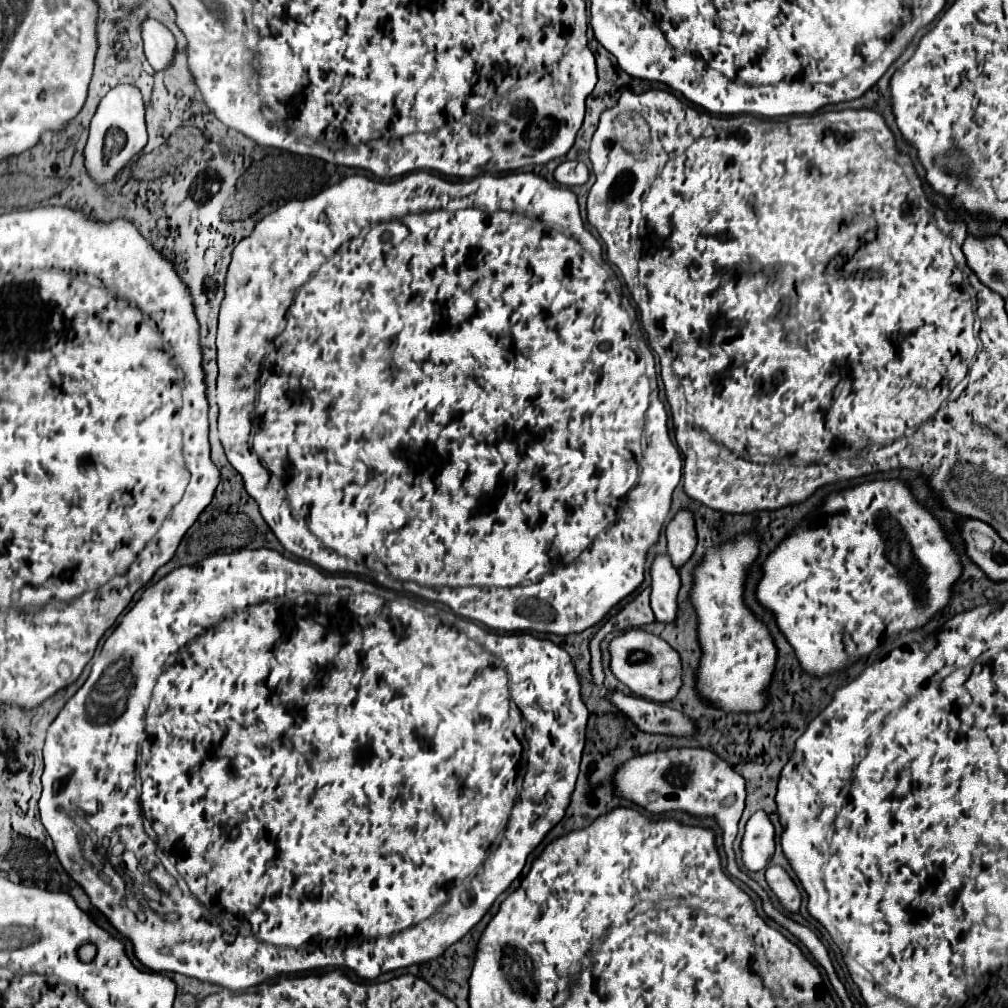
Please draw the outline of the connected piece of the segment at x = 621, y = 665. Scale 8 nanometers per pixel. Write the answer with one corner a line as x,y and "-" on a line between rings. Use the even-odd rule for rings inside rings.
631,629
625,635
615,637
609,643
609,651
611,651
611,671
613,671
613,675
623,685
627,685
633,695
649,699
649,701
667,703
679,693
679,689
683,685
681,657
661,637
655,637
653,633
647,633
643,629

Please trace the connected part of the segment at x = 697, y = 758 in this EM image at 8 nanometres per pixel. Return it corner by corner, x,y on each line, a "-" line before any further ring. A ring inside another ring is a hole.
683,747
683,749
667,749
667,751
657,751
657,753
647,753
647,755
639,755
629,759
623,767
619,767
617,777
615,777
615,787
617,787
617,795
627,797
629,801
649,809
651,813
665,813
665,811
689,811
691,815
701,815
701,817
715,817
719,827
723,829
723,845
727,851
727,869
733,877
741,879
743,883
747,883
763,901
763,909
765,913
775,919
779,925
783,925
789,933
793,933
797,939
801,939
805,943
805,947
813,953
813,957
819,961
819,965
823,965
823,969
829,975
831,985
835,987
837,995
841,997
841,1001
851,1001
845,985
839,981
835,967
831,963
829,951
827,947
821,943
821,939
805,925
793,921
791,917
787,917
781,909
777,909
771,901
771,897
767,895
767,891
755,881
751,879
745,871
739,869
737,861
735,861
735,851
733,851
733,841
737,837
737,823
739,817
745,809
745,779
725,761
721,759
717,753
709,751
709,749
701,749
701,747

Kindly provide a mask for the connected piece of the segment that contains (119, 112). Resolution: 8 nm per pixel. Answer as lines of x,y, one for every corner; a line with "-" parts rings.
121,85
113,87
99,103
95,117
91,119
89,141
85,147
85,169
89,179
97,187
107,187
115,183
119,173
129,165
129,161
143,151
147,145
147,131
145,131
145,107
141,93
135,87

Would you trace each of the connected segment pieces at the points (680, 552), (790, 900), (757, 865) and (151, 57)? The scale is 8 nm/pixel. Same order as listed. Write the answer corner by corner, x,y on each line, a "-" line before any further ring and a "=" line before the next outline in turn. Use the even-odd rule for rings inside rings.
679,511
675,519
667,525
667,553
673,565
683,567
697,547
697,533
693,515
689,511
=
769,865
765,877
767,877
767,883
773,889
773,893
779,897
781,905
785,909
789,909
789,911
799,911
799,907
801,907
801,893
799,893
797,883
789,877
789,873
783,867
=
757,811
745,825
741,841
743,863
749,871
765,869
775,853
775,827
765,811
=
147,19
143,23
143,45
145,57
155,71
165,71
177,53
177,43
173,33
159,21

